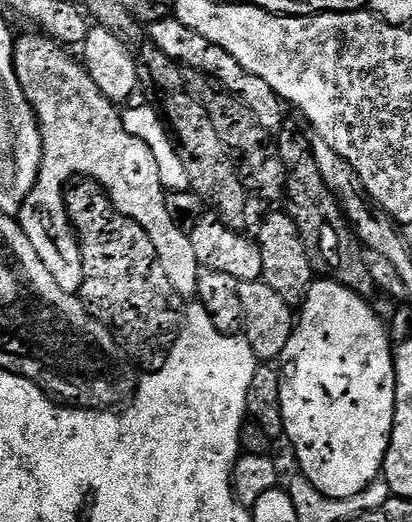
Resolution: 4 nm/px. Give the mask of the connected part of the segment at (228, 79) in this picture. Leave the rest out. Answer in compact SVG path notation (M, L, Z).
M174 17L151 24L150 34L154 45L158 45L158 49L162 49L162 53L166 53L166 57L170 57L185 68L193 67L196 71L205 71L210 78L217 79L221 83L219 86L225 92L236 94L238 99L244 102L251 113L254 113L254 116L261 122L262 129L269 133L276 133L284 126L286 122L284 100L278 93L274 93L274 89L270 89L270 85L266 85L266 81L262 81L262 77L254 77L254 73L242 69L242 65L238 61L234 61L234 57L230 57L230 53L226 53L226 49L206 41L206 37L202 37L202 33L194 33L194 29L186 29L186 25L182 25L182 21L178 21Z

